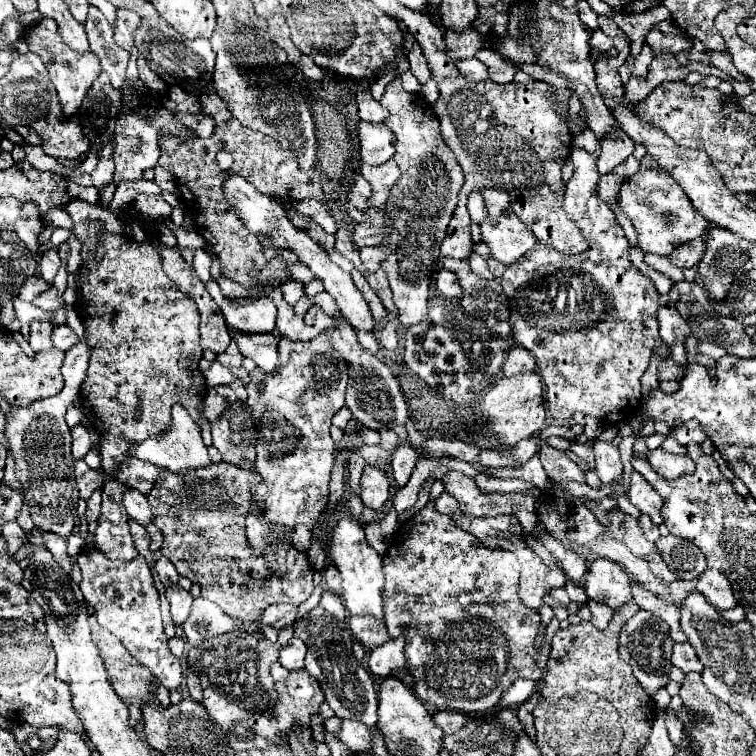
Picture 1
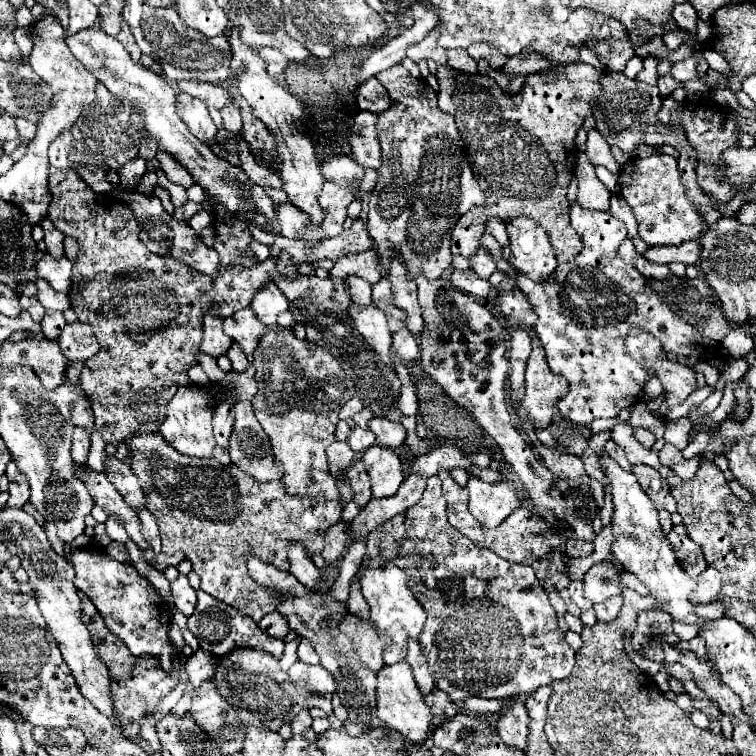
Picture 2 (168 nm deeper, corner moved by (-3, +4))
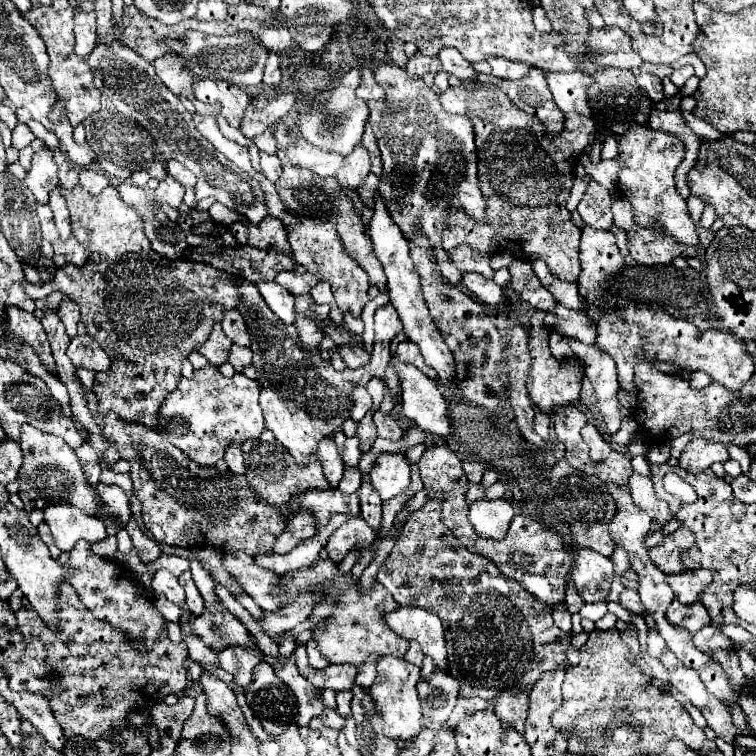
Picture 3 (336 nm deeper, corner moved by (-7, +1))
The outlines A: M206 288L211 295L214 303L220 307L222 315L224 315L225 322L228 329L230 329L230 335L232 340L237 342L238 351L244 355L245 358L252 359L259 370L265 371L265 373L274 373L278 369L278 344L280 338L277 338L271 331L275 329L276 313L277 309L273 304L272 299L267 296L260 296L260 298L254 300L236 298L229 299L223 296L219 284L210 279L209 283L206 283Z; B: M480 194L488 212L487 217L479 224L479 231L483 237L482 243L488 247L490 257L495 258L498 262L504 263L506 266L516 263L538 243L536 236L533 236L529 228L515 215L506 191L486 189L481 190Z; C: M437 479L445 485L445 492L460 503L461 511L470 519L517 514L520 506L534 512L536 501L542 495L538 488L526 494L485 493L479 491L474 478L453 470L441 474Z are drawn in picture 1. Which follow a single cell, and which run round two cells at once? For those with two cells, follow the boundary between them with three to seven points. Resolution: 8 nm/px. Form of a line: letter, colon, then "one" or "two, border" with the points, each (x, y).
A: two, border (230, 332), (239, 331), (248, 334), (270, 332)
B: one
C: one

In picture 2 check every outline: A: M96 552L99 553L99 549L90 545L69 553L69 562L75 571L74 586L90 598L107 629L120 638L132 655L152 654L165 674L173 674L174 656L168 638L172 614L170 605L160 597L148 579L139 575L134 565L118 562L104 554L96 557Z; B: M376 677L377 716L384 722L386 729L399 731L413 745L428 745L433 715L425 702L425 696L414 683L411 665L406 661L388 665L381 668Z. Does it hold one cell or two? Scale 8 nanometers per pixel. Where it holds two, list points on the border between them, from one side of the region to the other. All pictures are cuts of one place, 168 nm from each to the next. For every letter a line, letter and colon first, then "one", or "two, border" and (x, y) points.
A: one
B: one

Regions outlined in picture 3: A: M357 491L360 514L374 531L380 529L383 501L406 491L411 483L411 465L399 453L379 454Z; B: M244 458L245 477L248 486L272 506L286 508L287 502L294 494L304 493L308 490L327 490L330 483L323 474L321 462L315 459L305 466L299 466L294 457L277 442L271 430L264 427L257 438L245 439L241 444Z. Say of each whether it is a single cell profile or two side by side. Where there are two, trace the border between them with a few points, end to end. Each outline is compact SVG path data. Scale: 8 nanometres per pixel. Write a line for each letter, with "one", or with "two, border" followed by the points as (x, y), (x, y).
A: two, border (365, 479), (373, 489), (383, 500)
B: one

